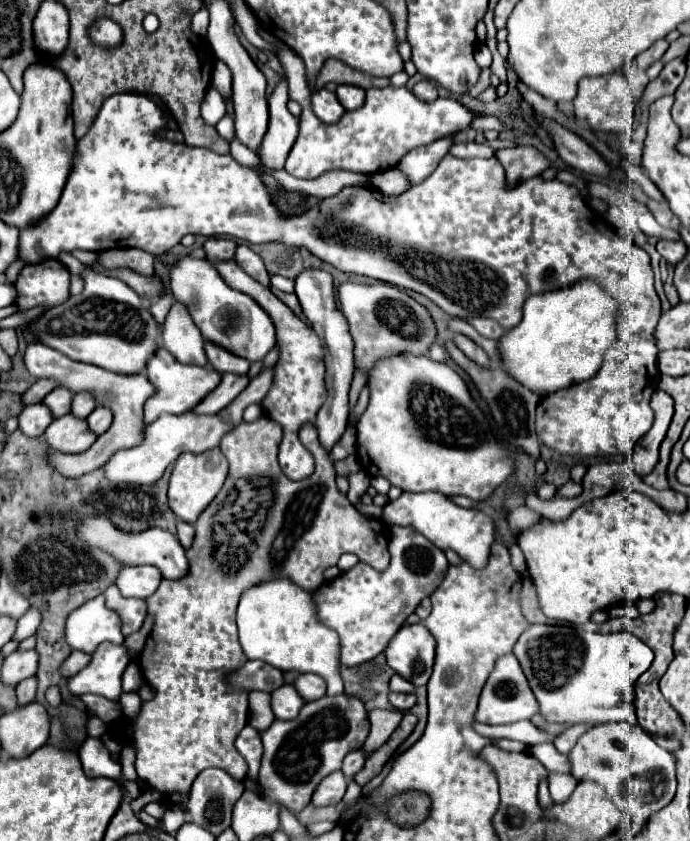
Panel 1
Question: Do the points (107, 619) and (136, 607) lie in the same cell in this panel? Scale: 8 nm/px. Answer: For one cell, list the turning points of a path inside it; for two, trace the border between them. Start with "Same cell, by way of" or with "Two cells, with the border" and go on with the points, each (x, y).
Two cells, with the border (102, 594), (104, 596), (106, 605), (111, 610), (114, 610), (120, 616), (122, 622), (122, 633), (126, 637)

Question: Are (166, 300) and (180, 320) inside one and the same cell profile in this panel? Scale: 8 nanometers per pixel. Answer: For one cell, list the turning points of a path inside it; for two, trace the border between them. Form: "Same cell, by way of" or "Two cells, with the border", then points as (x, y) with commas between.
Two cells, with the border (162, 327), (175, 301)

